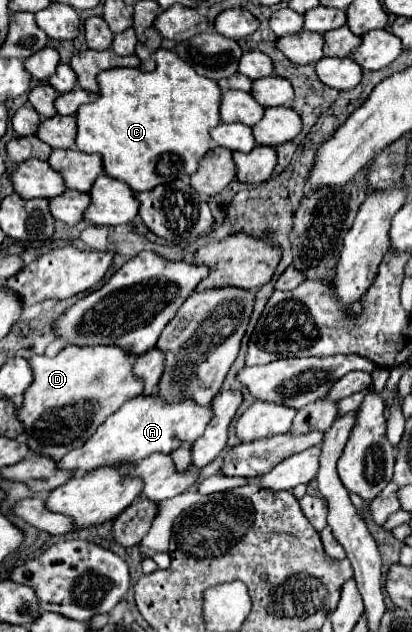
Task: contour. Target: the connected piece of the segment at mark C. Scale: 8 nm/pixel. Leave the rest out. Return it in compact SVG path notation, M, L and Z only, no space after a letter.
M157 49L153 53L153 59L157 63L155 71L151 73L143 73L139 69L107 69L107 71L101 71L97 75L97 83L99 83L99 97L97 101L93 103L87 103L87 105L81 105L75 113L75 119L77 119L77 139L75 139L75 145L79 151L83 153L99 153L103 157L103 167L105 167L105 173L113 179L119 179L119 181L125 181L133 191L141 189L153 189L161 183L169 183L169 181L175 181L175 179L185 179L197 169L197 163L199 159L211 149L211 137L209 137L209 129L213 129L215 125L219 125L219 99L221 99L221 89L217 87L215 81L207 79L207 77L201 77L195 73L195 69L185 63L181 57L177 57L173 51L167 51L167 49Z

